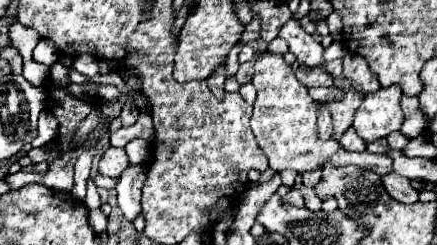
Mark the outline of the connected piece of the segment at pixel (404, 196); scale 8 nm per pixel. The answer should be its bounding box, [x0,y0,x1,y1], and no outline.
[382,173,418,203]

